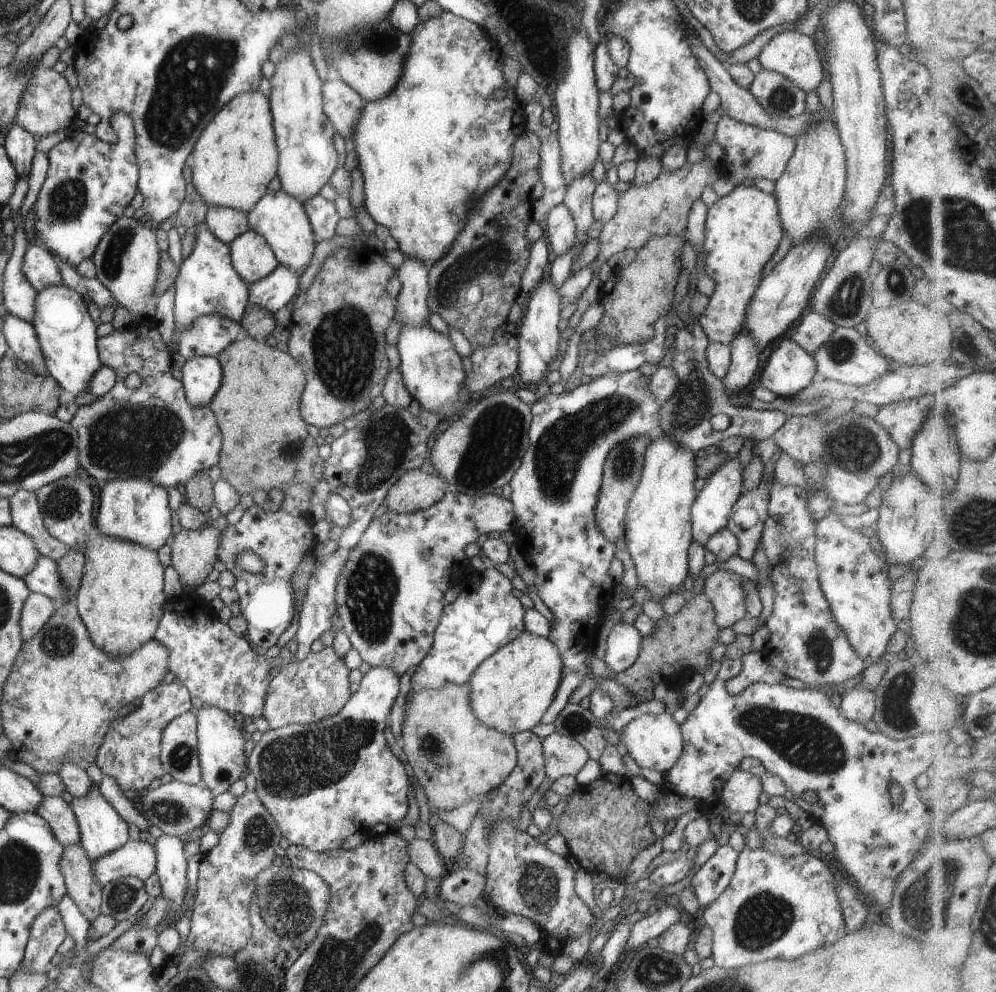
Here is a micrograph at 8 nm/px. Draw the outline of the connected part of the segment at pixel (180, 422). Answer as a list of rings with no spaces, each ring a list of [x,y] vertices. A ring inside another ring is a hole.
[[[154,318],[137,320],[124,330],[112,330],[107,334],[107,336],[98,338],[97,352],[101,364],[114,370],[114,373],[116,374],[115,384],[111,387],[111,390],[102,394],[99,399],[96,399],[88,405],[79,405],[75,415],[68,422],[71,425],[71,428],[73,428],[78,435],[77,450],[79,464],[85,469],[85,472],[87,472],[89,476],[93,476],[95,480],[102,480],[105,483],[115,479],[143,479],[169,490],[171,487],[176,487],[177,484],[184,486],[184,484],[197,475],[198,472],[207,471],[211,466],[216,464],[218,461],[217,458],[219,458],[221,434],[219,434],[219,428],[217,428],[217,424],[215,424],[215,418],[211,416],[211,410],[209,410],[209,408],[191,407],[187,402],[181,381],[177,381],[171,375],[171,356],[165,351],[163,342],[161,342],[161,338],[159,337],[159,332],[157,331],[157,322]],[[131,372],[135,372],[135,374],[137,374],[137,376],[142,380],[138,388],[128,389],[123,385],[124,378],[128,374],[131,374]]]

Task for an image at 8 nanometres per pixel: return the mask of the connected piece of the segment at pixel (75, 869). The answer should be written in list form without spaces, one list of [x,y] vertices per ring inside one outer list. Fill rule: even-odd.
[[[79,844],[63,847],[59,868],[66,893],[89,921],[100,915],[102,886],[95,880],[90,860]]]

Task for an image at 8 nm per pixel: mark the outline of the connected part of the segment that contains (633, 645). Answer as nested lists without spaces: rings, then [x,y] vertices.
[[[617,622],[607,635],[603,661],[613,672],[622,671],[637,658],[641,639],[632,624]]]

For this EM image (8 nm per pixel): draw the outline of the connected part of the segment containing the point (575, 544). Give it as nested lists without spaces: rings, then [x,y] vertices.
[[[633,369],[627,372],[621,373],[605,373],[597,378],[592,378],[587,384],[578,385],[573,390],[560,394],[547,393],[544,397],[538,397],[536,401],[530,405],[530,413],[532,414],[530,425],[528,428],[528,445],[527,450],[523,453],[520,465],[513,473],[511,480],[508,482],[511,487],[510,501],[514,510],[513,527],[511,528],[516,534],[519,547],[525,550],[529,555],[529,564],[535,571],[535,579],[533,586],[538,594],[538,597],[542,600],[543,604],[553,614],[551,630],[548,634],[548,639],[555,645],[557,652],[561,659],[561,678],[554,692],[551,702],[547,710],[543,713],[539,723],[551,724],[554,716],[565,706],[567,698],[579,686],[579,682],[584,680],[585,676],[590,674],[589,660],[591,656],[594,656],[593,646],[595,646],[595,634],[597,627],[606,618],[605,613],[613,600],[613,582],[612,578],[609,578],[607,574],[609,563],[613,558],[613,554],[616,552],[615,545],[608,541],[603,533],[599,530],[594,517],[594,506],[597,502],[597,497],[600,489],[600,482],[602,479],[602,468],[609,454],[610,449],[620,443],[623,440],[627,440],[631,437],[642,437],[645,435],[653,435],[658,432],[658,424],[660,423],[660,409],[661,403],[652,397],[651,391],[648,389],[648,378],[641,375],[641,372],[637,369]]]

